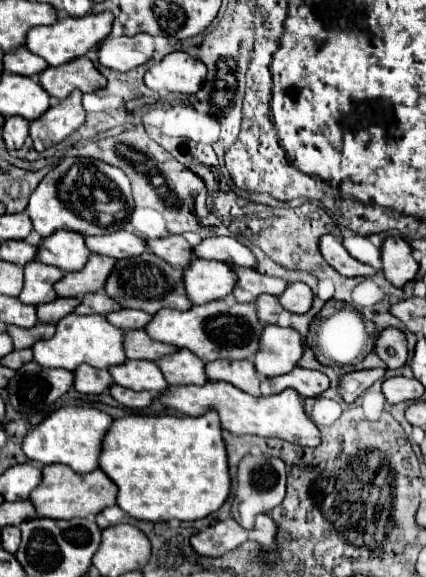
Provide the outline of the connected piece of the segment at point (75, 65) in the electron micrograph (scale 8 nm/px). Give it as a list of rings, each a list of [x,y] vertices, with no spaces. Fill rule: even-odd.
[[[78,57],[60,67],[46,67],[40,73],[40,85],[50,97],[64,99],[74,89],[80,89],[82,93],[100,91],[106,85],[106,79],[88,57]]]

